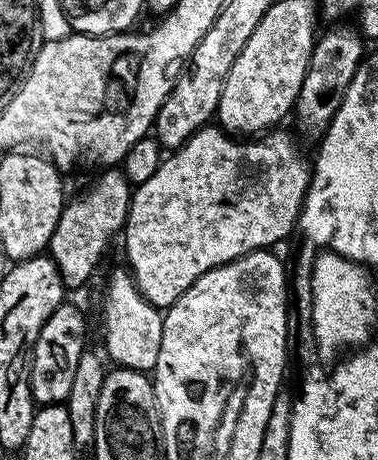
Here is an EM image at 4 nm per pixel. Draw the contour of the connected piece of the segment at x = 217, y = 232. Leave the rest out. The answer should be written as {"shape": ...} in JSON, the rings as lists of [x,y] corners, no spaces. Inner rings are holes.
{"shape":[[[209,124],[194,136],[190,136],[179,150],[169,153],[161,161],[158,172],[154,172],[154,176],[150,176],[146,184],[135,187],[132,191],[132,203],[128,209],[128,218],[124,222],[122,239],[124,238],[124,250],[128,253],[127,269],[136,281],[136,286],[142,292],[142,296],[157,308],[170,307],[174,304],[174,300],[178,300],[178,296],[182,296],[182,292],[186,292],[186,288],[190,288],[190,284],[194,284],[194,280],[198,280],[198,276],[227,262],[233,262],[235,258],[241,258],[243,254],[249,254],[251,250],[275,247],[275,242],[282,241],[291,230],[293,233],[297,229],[300,210],[304,207],[304,197],[307,196],[308,186],[312,183],[312,172],[313,167],[310,165],[309,155],[307,158],[300,151],[299,144],[284,131],[284,128],[273,129],[251,140],[237,140],[233,135],[221,130],[219,125]]]}

